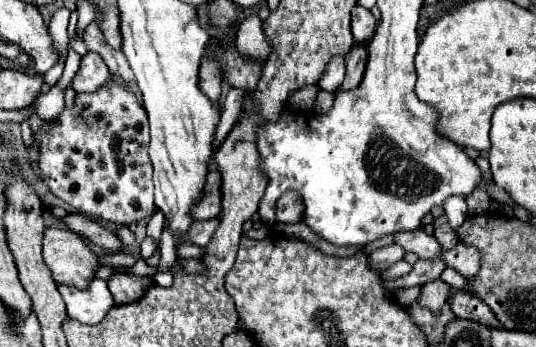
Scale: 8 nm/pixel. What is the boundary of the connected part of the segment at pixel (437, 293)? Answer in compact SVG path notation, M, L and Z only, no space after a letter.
M441 279L437 281L431 281L431 283L425 283L421 287L421 295L419 295L419 305L433 311L435 315L441 313L443 305L447 303L449 299L449 285Z

